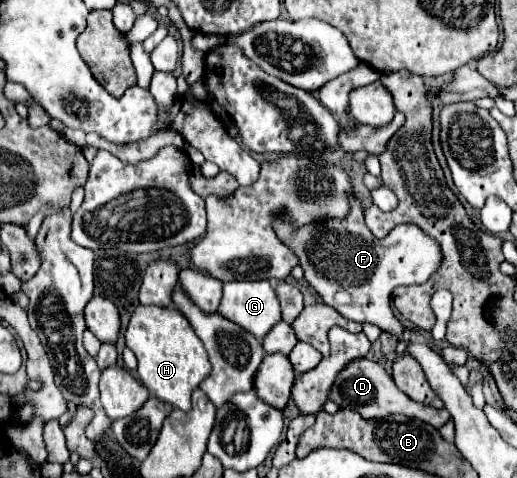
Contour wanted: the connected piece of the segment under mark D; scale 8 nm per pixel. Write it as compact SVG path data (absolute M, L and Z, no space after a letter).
M366 358L350 362L338 374L338 378L334 382L334 388L330 392L330 400L334 400L340 408L356 410L364 418L384 418L388 414L400 414L400 416L408 416L408 418L420 418L422 422L432 424L434 428L440 428L450 418L446 408L438 410L438 408L430 408L430 406L424 406L424 404L418 404L418 402L410 400L402 390L398 390L392 376L380 364L370 362Z

